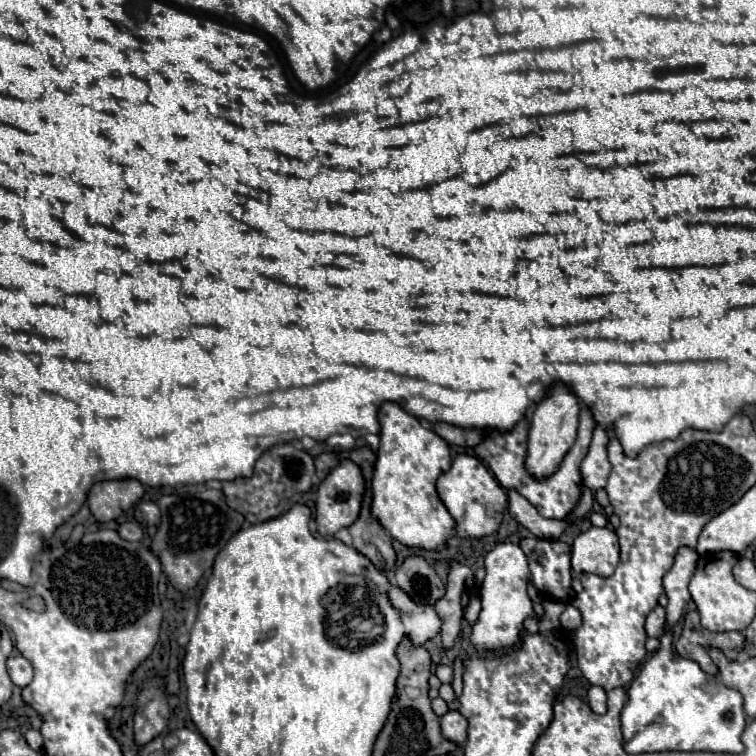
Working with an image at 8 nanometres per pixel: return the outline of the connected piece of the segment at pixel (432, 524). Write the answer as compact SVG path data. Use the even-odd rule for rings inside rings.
M384 403L378 411L378 421L382 425L380 431L380 451L374 465L374 479L372 479L372 517L390 533L392 539L406 547L424 549L424 551L444 551L448 541L456 535L456 521L440 501L436 493L436 479L448 471L450 467L450 447L448 443L438 437L434 431L426 431L416 417L402 411L396 403Z

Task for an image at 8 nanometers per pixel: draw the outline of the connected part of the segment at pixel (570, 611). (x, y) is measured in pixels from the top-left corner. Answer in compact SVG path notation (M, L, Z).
M568 605L566 607L566 611L560 615L560 625L564 627L564 629L578 629L580 627L580 623L582 623L582 615L580 615L580 611L576 609L576 607L572 607L572 605Z

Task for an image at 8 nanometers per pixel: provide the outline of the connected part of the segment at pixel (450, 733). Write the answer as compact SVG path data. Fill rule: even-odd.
M448 711L442 719L440 719L440 727L442 727L442 735L456 743L456 745L464 745L466 743L466 719L458 713L458 711Z

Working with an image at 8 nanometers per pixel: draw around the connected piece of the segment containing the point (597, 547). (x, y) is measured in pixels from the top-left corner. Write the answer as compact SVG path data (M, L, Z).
M592 527L580 533L572 545L574 573L594 573L610 577L620 561L618 537L612 529Z

